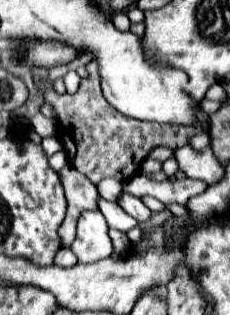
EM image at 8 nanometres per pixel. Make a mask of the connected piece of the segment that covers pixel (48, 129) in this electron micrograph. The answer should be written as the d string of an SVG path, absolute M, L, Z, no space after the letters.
M35 114L35 116L31 118L31 126L33 126L33 130L35 130L41 138L55 134L55 124L51 122L51 118L45 118L43 114Z

